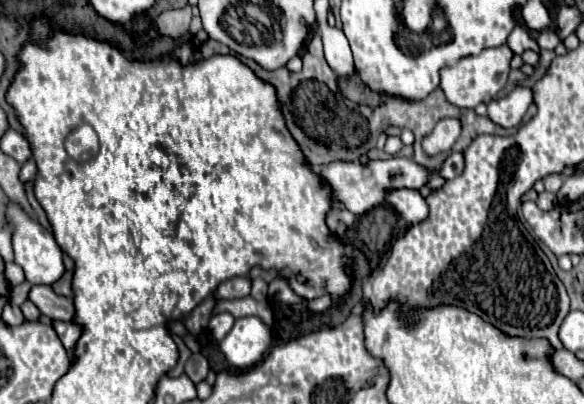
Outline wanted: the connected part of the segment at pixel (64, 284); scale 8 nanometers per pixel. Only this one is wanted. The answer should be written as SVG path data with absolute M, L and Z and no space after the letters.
M66 271L54 285L54 293L56 295L62 295L62 297L72 297L72 287L70 287L70 279L72 279L72 271Z

